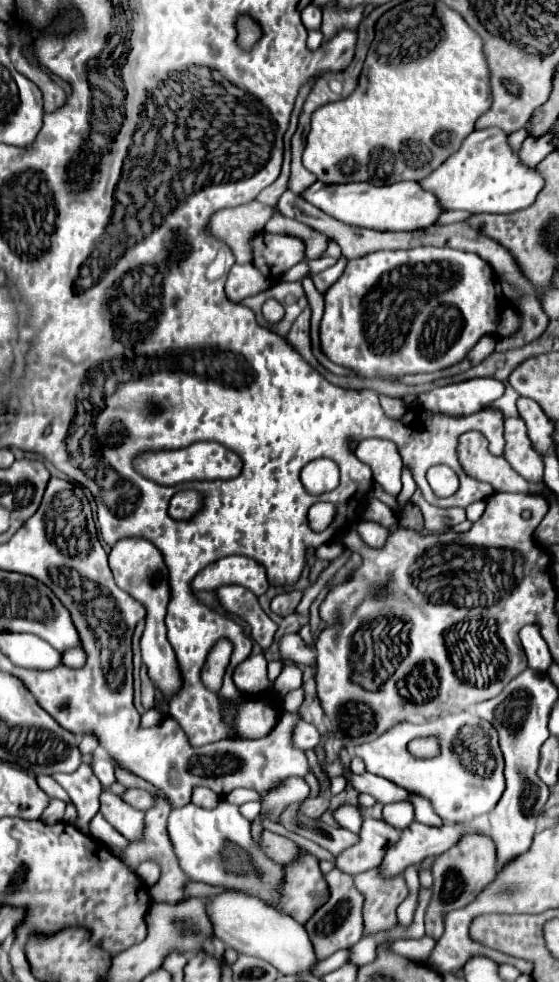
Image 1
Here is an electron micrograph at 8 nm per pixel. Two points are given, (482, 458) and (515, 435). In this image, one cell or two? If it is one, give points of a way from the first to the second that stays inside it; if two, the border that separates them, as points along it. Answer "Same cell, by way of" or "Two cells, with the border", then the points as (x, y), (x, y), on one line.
Two cells, with the border (503, 455), (504, 459), (512, 466), (512, 469), (517, 471), (524, 479), (534, 483), (542, 481)

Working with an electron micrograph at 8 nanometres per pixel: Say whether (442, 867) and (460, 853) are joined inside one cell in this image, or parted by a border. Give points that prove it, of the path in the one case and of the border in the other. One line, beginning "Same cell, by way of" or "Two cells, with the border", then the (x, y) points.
Same cell, by way of (450, 861)

